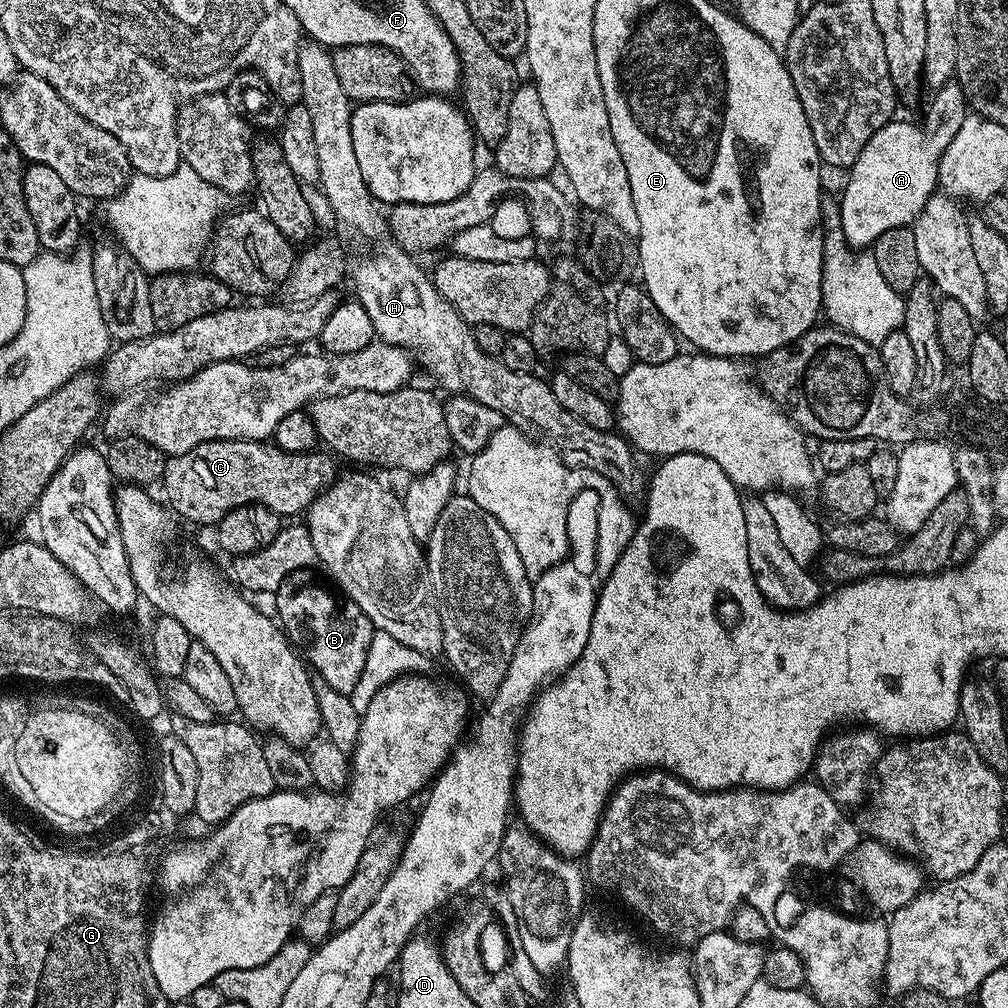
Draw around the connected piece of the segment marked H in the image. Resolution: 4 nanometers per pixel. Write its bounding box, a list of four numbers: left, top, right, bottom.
[298,43,646,502]

